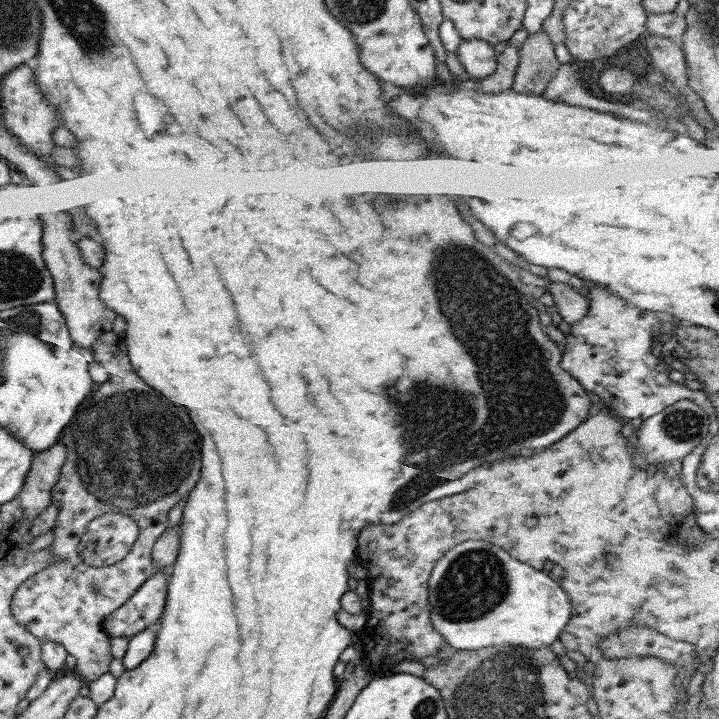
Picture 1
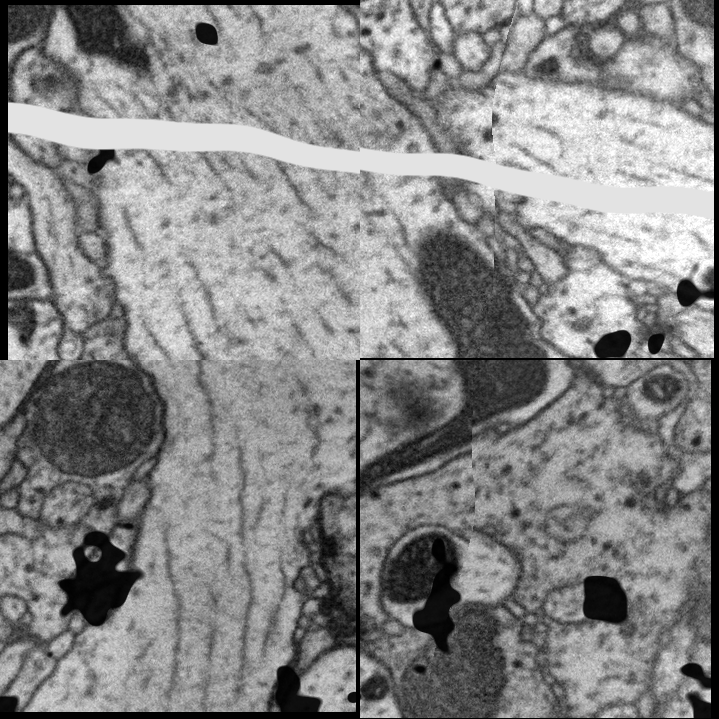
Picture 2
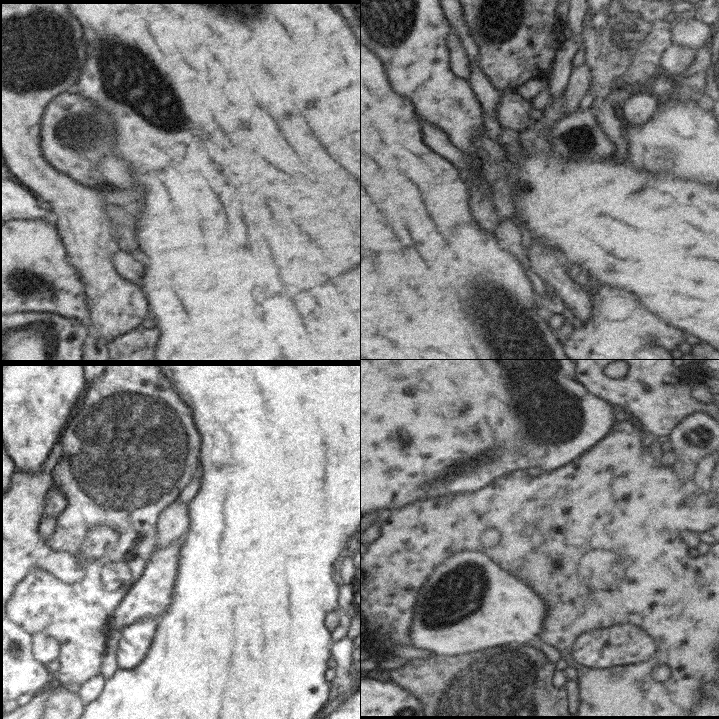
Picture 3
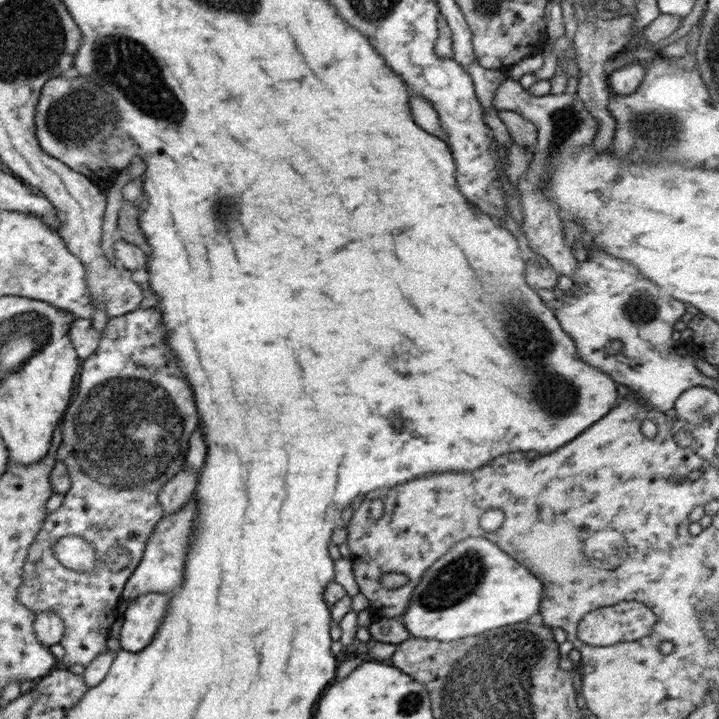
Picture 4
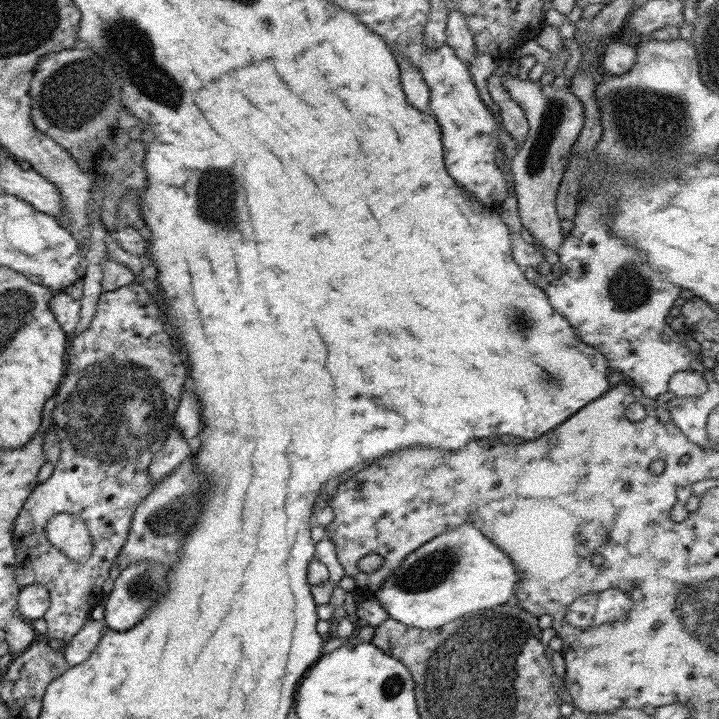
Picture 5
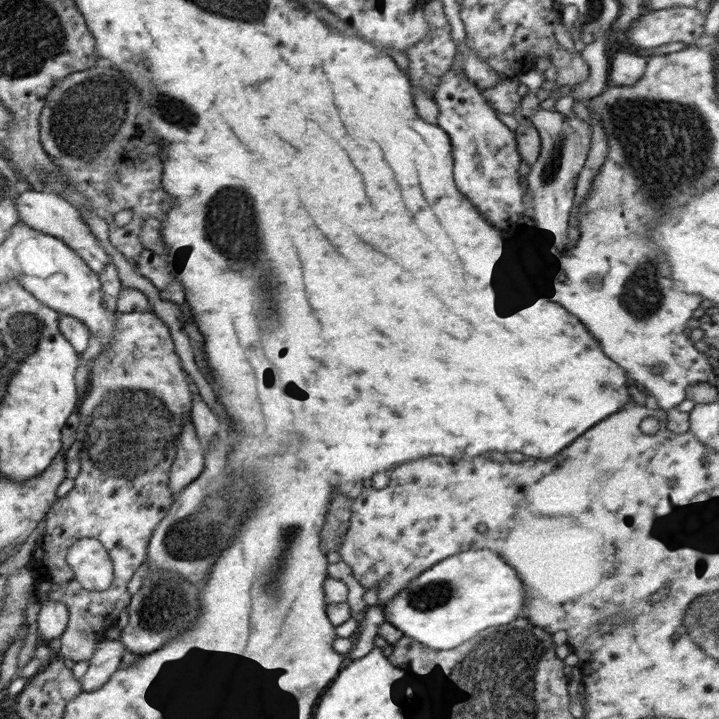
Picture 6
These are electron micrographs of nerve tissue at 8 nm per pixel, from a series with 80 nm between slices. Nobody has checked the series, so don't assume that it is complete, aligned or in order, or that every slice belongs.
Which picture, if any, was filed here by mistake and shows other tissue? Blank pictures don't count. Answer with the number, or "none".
none

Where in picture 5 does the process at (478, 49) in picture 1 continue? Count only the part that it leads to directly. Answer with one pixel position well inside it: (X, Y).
(556, 116)

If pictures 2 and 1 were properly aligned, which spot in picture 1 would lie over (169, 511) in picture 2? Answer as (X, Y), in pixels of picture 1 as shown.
(210, 544)

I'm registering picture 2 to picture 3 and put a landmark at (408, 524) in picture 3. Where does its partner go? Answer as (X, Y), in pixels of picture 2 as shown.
(371, 503)

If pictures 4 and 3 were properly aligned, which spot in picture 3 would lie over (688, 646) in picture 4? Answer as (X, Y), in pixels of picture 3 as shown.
(683, 670)

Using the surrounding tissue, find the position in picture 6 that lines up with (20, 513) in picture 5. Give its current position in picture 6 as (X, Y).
(35, 537)

